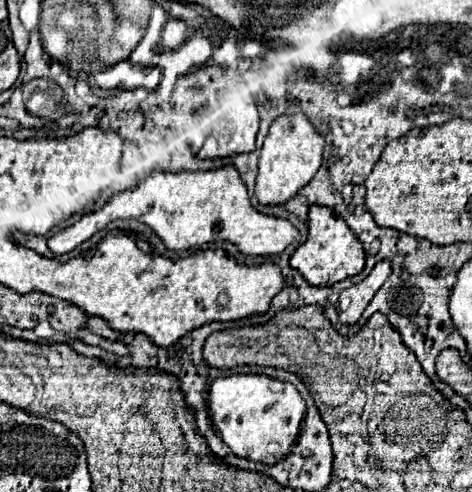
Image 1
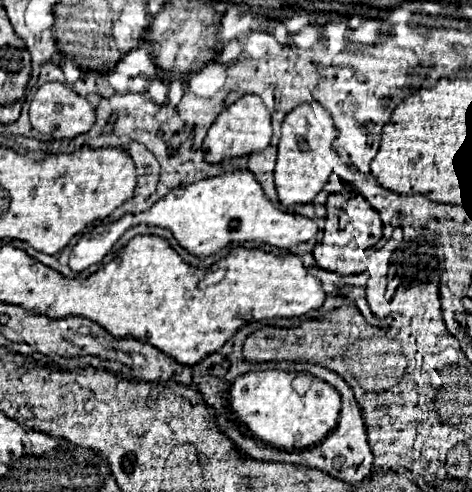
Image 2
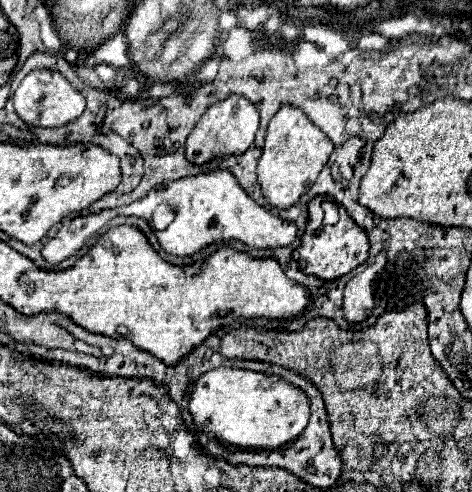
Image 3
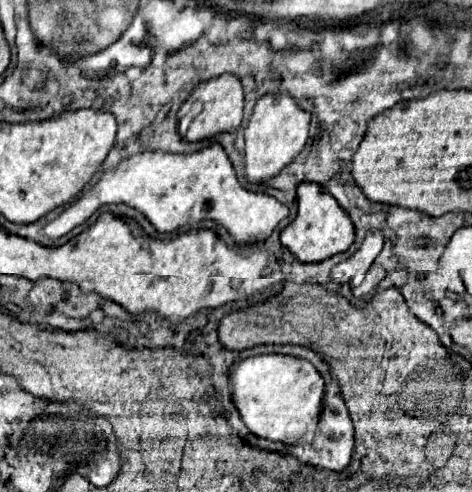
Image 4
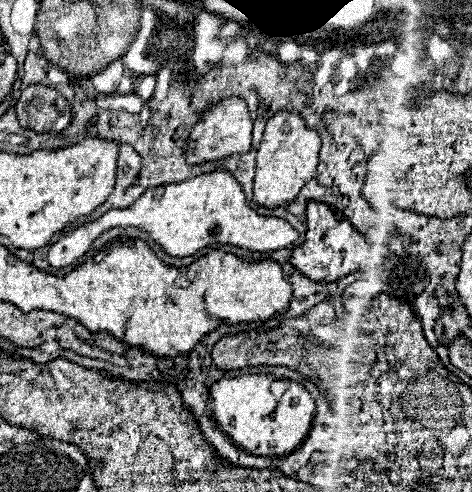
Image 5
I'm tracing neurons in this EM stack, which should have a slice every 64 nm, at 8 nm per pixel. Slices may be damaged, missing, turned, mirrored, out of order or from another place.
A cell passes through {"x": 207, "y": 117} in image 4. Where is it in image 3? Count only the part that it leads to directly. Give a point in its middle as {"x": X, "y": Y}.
{"x": 229, "y": 128}

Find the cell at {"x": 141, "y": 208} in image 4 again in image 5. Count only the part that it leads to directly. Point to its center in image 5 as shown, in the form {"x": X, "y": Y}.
{"x": 210, "y": 208}

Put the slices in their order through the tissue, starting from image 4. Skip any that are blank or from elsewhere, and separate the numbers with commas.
4, 1, 5, 2, 3

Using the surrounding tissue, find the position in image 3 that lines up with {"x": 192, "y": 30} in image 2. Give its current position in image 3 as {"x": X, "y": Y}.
{"x": 180, "y": 25}

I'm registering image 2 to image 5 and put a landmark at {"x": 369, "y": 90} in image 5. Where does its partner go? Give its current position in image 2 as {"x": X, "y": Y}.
{"x": 376, "y": 64}

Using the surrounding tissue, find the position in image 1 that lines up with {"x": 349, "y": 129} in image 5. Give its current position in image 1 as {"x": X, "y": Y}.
{"x": 357, "y": 136}

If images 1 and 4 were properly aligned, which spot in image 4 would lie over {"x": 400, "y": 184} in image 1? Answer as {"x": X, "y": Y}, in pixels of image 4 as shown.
{"x": 388, "y": 158}

